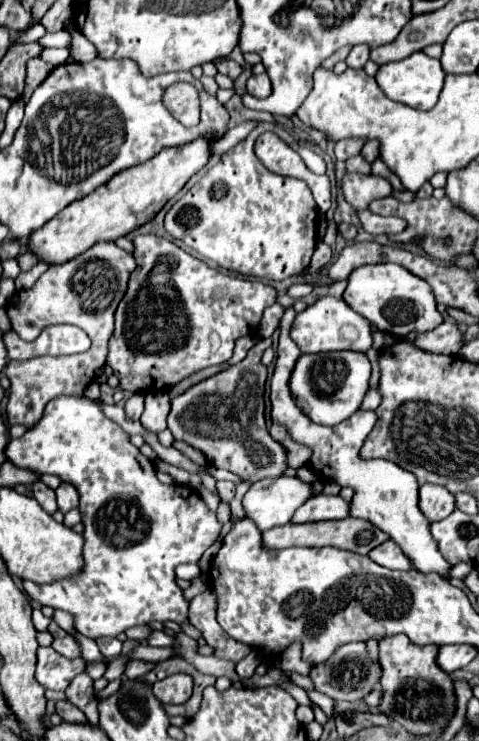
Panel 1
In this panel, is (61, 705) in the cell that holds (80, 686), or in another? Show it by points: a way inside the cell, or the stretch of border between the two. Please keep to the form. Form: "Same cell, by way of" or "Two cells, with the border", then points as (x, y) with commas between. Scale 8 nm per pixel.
Two cells, with the border (67, 699), (72, 704), (74, 704), (74, 706), (77, 706), (86, 715), (87, 723)

